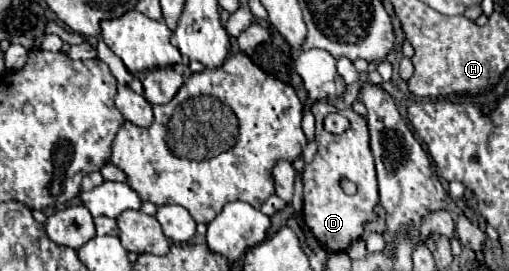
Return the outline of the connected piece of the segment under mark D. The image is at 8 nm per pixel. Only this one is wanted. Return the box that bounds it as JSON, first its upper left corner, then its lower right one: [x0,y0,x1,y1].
[303,100,379,252]

